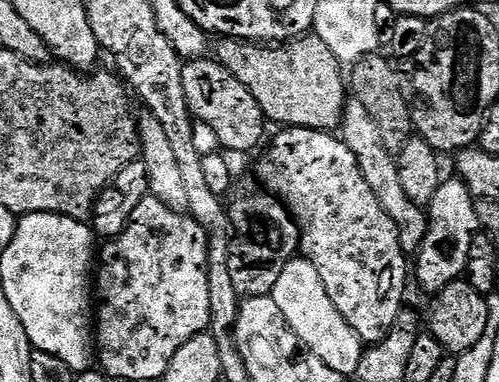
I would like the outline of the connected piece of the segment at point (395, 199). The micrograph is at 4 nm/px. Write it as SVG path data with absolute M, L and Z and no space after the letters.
M350 99L346 103L345 118L341 122L339 135L351 150L351 154L355 154L355 158L359 162L359 170L363 174L363 178L367 178L367 186L371 186L371 190L375 190L379 202L387 210L389 217L397 223L402 248L406 253L416 253L417 249L421 247L421 243L424 242L429 229L429 217L422 205L407 198L407 193L403 190L403 182L399 180L399 169L397 169L394 153L389 152L387 146L383 146L383 134L379 134L379 126L375 126L375 118L371 118L371 114L367 114L363 102Z

